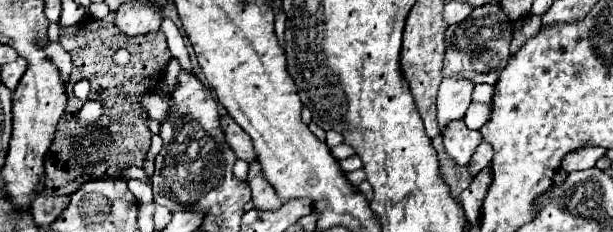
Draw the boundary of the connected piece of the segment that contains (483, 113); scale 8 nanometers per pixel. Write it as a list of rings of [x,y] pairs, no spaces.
[[[473,102],[473,104],[469,106],[469,110],[467,110],[467,114],[465,114],[463,120],[465,120],[465,124],[467,124],[469,128],[481,130],[481,128],[489,122],[489,118],[491,118],[491,106]]]

